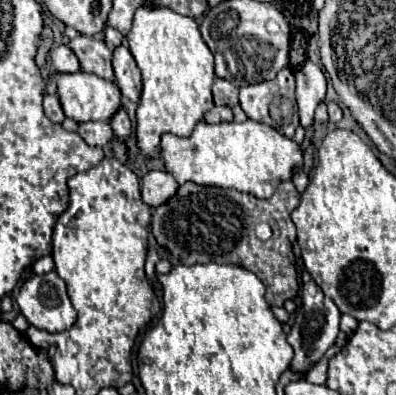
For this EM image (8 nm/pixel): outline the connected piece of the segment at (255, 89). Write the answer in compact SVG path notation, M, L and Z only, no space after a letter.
M290 66L282 68L282 72L278 72L278 76L274 80L264 80L264 82L258 82L258 84L248 84L248 86L242 86L240 88L240 106L242 110L246 112L246 116L250 120L256 120L256 122L264 122L272 128L276 128L278 132L282 132L284 136L292 138L294 136L294 130L298 126L298 116L296 112L292 114L292 122L290 124L276 124L270 116L270 102L276 98L276 92L286 92L284 86L280 86L280 82L288 82L288 100L292 100L292 88L294 88L294 74L290 70Z

